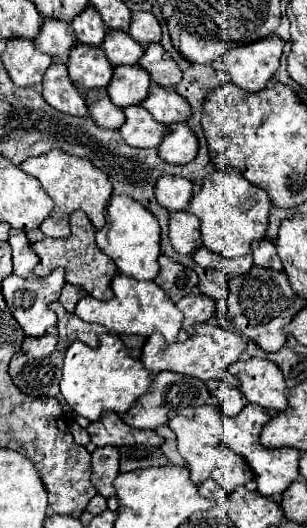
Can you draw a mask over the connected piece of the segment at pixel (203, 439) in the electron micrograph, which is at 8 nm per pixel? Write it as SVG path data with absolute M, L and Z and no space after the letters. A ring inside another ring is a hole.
M207 404L205 406L199 406L195 410L195 416L193 418L183 418L183 416L175 416L169 420L169 428L177 434L177 444L179 444L179 454L183 456L183 460L187 462L189 460L189 472L191 472L191 480L195 484L201 484L205 482L207 478L213 478L215 482L219 482L223 486L223 490L229 494L235 486L239 484L245 484L249 480L253 480L253 472L251 468L247 466L247 462L231 452L219 438L219 434L215 432L215 428L211 428L207 424L209 420L209 414L205 412L203 414L203 408L209 408Z

